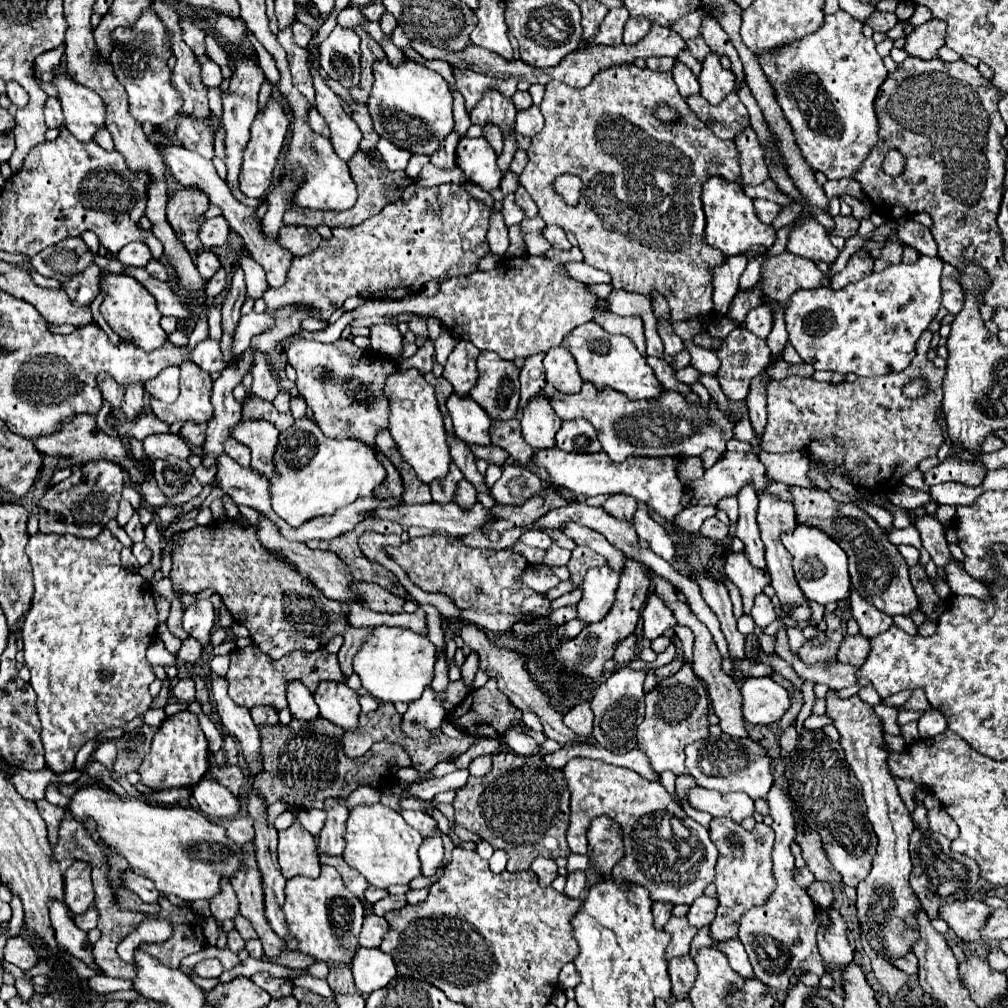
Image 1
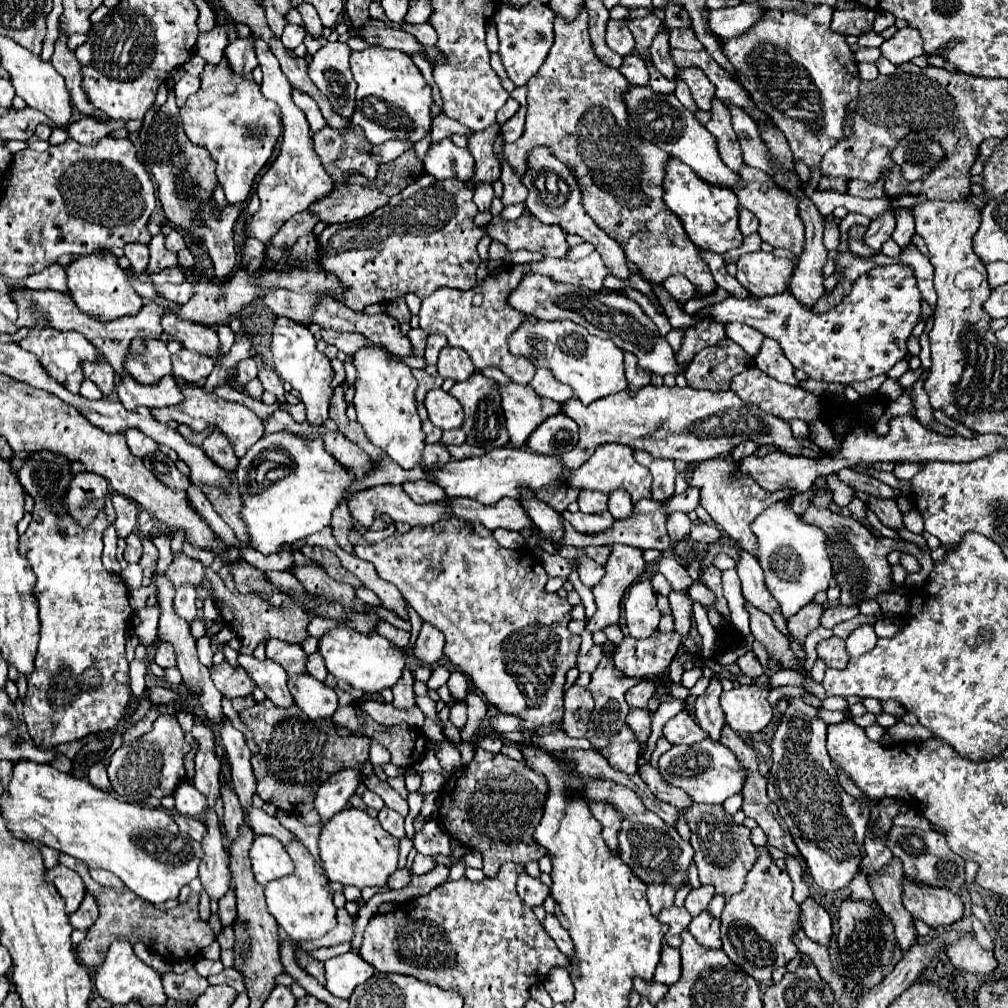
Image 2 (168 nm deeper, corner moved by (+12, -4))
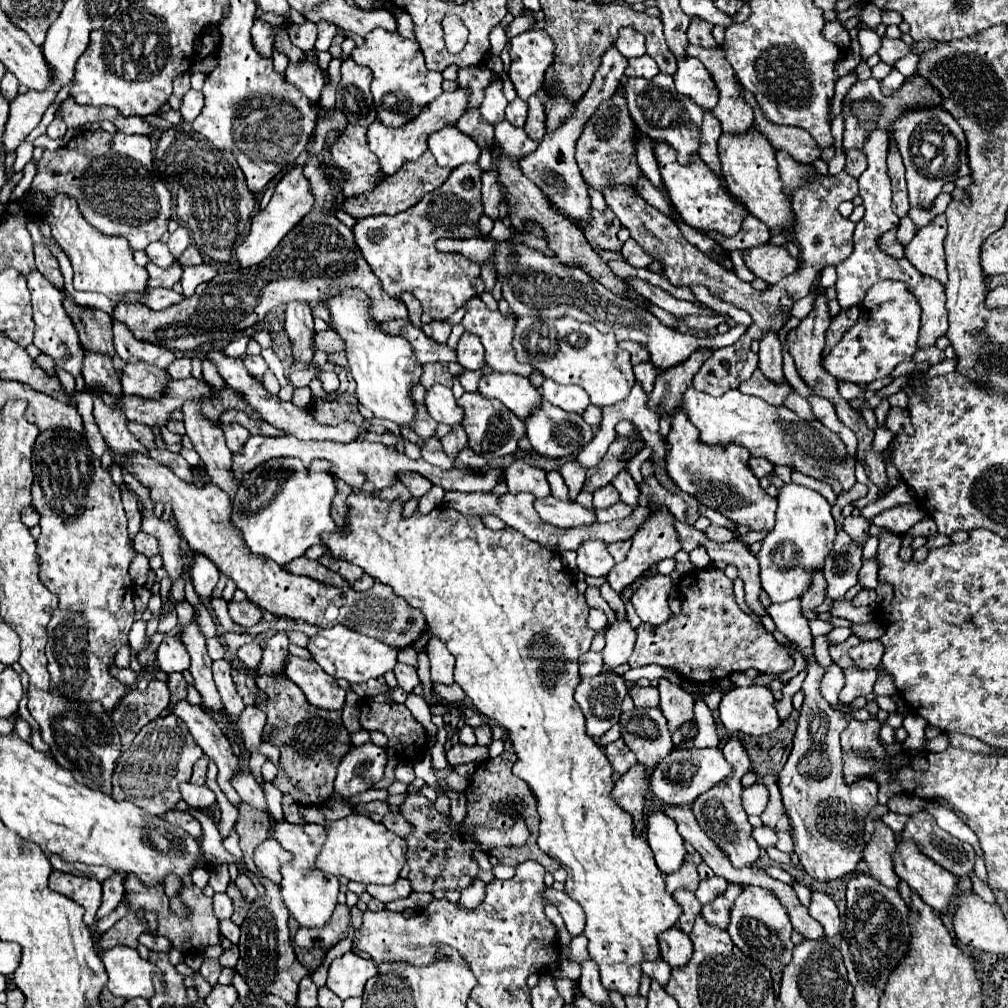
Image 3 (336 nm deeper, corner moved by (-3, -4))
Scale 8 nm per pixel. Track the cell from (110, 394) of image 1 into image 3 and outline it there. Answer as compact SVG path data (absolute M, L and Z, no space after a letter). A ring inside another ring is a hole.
M64 288L60 292L64 296L62 298L64 310L68 312L70 320L74 322L82 346L88 350L96 350L96 352L114 356L116 352L112 346L112 330L110 330L112 318L102 310L94 310L90 306L76 304L72 294L68 294Z

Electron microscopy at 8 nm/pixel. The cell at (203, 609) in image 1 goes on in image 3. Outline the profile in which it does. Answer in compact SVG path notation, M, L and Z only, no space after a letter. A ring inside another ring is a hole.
M194 554L194 566L192 566L192 584L200 598L210 598L214 586L218 584L220 570L218 566L208 560L204 554Z

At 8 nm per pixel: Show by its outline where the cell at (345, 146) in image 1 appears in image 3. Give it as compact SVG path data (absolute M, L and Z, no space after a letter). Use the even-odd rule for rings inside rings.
M308 50L304 52L304 60L298 64L290 64L284 72L286 80L296 84L300 88L300 92L304 96L308 96L308 100L312 104L318 104L320 100L320 92L324 86L324 76L318 70L318 60L316 60L316 50Z

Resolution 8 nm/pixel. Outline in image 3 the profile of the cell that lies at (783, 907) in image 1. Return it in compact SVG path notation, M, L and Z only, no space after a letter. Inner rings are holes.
M746 886L738 900L730 908L730 924L728 924L728 934L736 946L748 954L750 958L762 962L770 970L782 970L790 960L792 960L792 924L786 914L786 910L780 906L780 902L766 892L764 888L758 886Z

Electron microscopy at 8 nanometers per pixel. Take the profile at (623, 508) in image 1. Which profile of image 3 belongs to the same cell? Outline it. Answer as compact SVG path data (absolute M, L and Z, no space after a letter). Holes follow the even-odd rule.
M612 484L604 486L604 488L598 488L594 492L594 508L610 508L612 504L616 504L620 498L618 498L618 492Z

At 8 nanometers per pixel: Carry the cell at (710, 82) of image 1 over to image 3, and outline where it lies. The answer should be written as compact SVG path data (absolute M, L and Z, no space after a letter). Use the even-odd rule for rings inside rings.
M684 58L678 62L678 72L674 74L676 90L688 96L702 110L710 110L718 102L718 90L712 82L710 72L696 58Z

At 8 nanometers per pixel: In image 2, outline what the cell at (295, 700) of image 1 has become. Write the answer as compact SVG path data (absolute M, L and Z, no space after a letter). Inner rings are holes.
M239 654L239 666L243 666L255 680L255 684L267 694L267 698L279 708L293 706L293 696L287 688L287 672L273 660L257 660L253 656Z

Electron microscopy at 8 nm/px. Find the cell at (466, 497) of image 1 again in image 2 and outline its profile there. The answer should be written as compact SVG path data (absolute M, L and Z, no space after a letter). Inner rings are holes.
M427 480L405 482L403 490L417 504L433 504L433 500L445 500L445 492L441 492L441 488L437 488L437 484L429 484Z

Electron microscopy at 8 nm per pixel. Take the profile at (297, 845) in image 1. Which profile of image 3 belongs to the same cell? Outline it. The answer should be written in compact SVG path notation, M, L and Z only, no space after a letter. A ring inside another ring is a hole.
M264 840L254 850L254 864L262 872L264 878L272 880L274 884L280 884L280 864L292 860L292 854L286 852L276 840Z

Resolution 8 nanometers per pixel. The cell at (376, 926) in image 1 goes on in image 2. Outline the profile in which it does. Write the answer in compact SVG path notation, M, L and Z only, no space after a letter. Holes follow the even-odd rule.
M337 908L337 926L327 932L323 938L319 940L313 940L313 942L301 942L301 948L303 950L313 950L313 948L319 948L319 946L337 946L341 942L351 942L353 940L353 922L355 918L345 910L345 908Z

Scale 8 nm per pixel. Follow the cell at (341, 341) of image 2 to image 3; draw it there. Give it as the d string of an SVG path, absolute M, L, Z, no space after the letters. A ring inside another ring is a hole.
M324 330L324 332L316 332L314 334L314 340L312 340L312 346L316 350L322 350L322 352L338 352L344 348L344 342L342 338L334 332L334 330Z

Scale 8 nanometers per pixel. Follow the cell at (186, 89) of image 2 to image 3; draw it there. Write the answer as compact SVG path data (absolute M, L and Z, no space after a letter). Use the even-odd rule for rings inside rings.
M188 90L184 96L182 96L182 106L180 106L180 112L182 112L182 118L186 122L192 122L200 110L204 106L204 94L200 90Z

